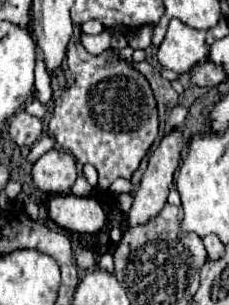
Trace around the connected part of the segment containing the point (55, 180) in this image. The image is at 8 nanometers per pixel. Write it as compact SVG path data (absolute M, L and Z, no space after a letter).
M52 148L40 156L32 168L32 180L36 188L52 194L68 194L76 178L76 160L62 148Z

